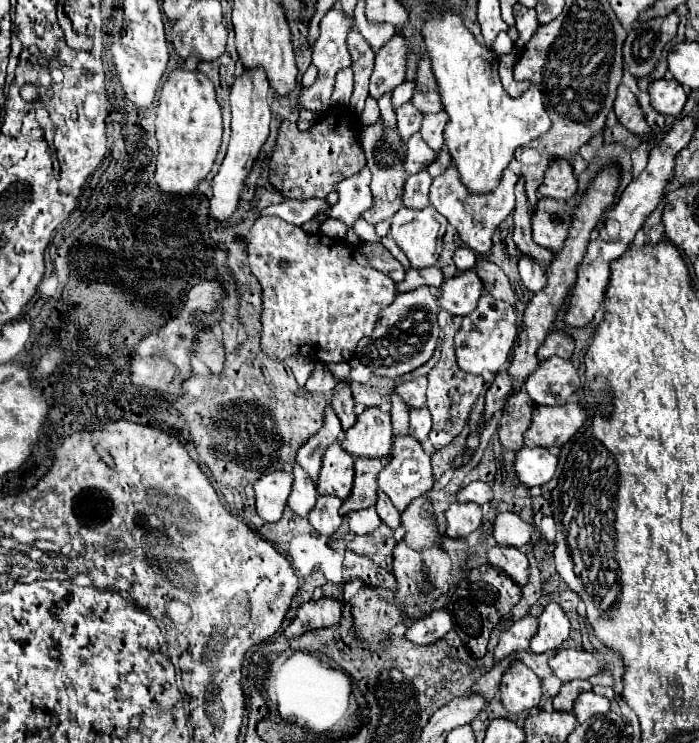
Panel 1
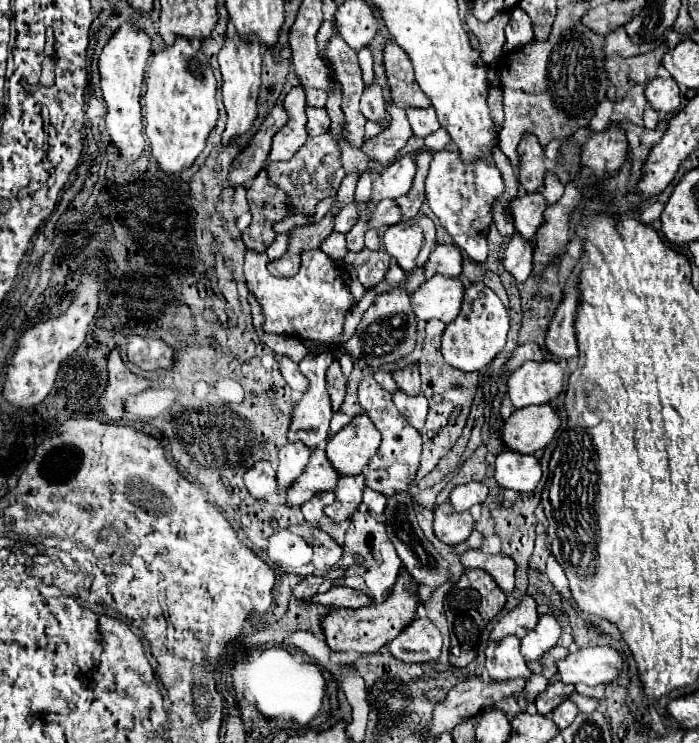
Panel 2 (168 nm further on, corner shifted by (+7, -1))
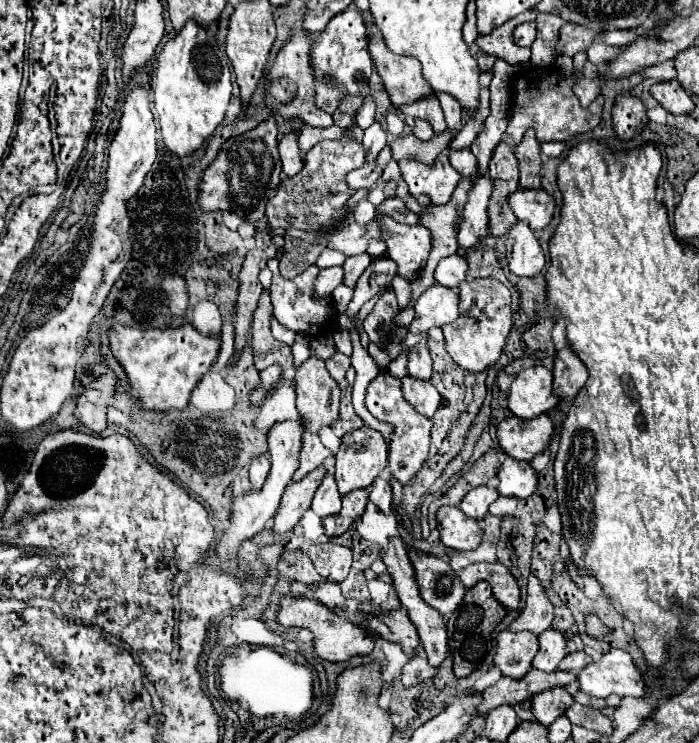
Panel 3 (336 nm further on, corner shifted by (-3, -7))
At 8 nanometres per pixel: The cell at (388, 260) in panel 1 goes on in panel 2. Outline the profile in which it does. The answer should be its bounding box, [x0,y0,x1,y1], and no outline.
[344,248,390,288]

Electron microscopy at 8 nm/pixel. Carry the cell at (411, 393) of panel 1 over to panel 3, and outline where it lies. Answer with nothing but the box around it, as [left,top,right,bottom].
[408,342,432,380]

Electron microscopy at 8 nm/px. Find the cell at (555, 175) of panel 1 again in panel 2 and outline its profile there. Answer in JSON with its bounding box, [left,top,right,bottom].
[518,136,546,192]

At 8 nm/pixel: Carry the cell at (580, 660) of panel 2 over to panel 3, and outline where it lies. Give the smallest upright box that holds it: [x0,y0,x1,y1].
[578,648,644,698]

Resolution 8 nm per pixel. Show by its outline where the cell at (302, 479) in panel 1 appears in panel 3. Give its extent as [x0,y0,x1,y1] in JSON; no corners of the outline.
[292,434,330,482]

